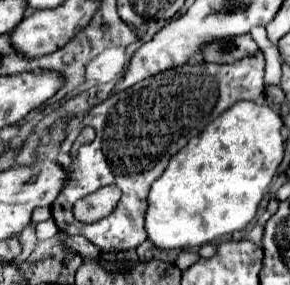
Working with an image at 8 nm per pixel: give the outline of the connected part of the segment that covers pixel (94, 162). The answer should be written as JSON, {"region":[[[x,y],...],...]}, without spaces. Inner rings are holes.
{"region":[[[263,52],[245,56],[233,64],[183,64],[141,80],[139,84],[117,92],[91,108],[87,116],[71,126],[71,132],[55,158],[55,162],[67,172],[65,186],[51,208],[59,230],[67,234],[81,234],[103,252],[121,252],[145,242],[147,234],[143,222],[149,186],[163,174],[171,156],[177,154],[189,138],[197,136],[237,100],[257,102],[265,90],[263,74]],[[85,126],[95,128],[95,138],[79,148],[77,158],[71,158],[69,150]],[[107,184],[115,184],[123,190],[117,208],[95,224],[81,224],[73,216],[73,204]]]}

